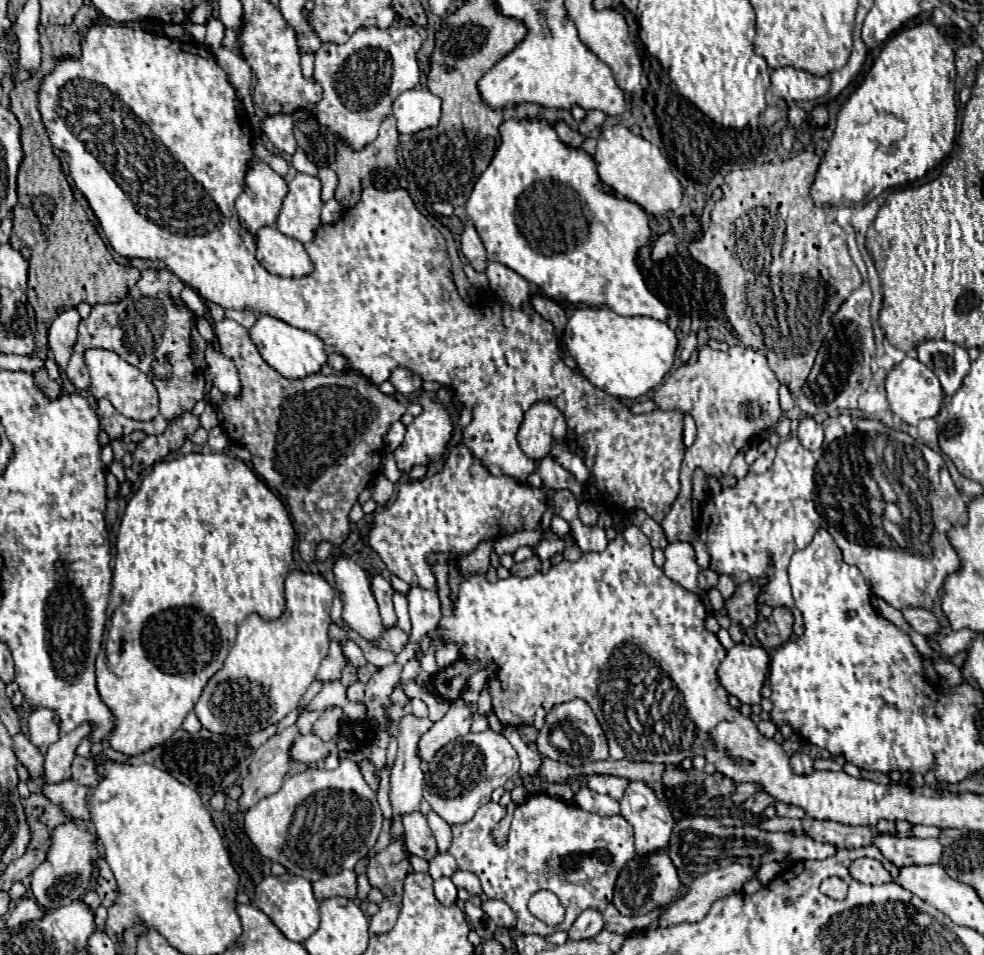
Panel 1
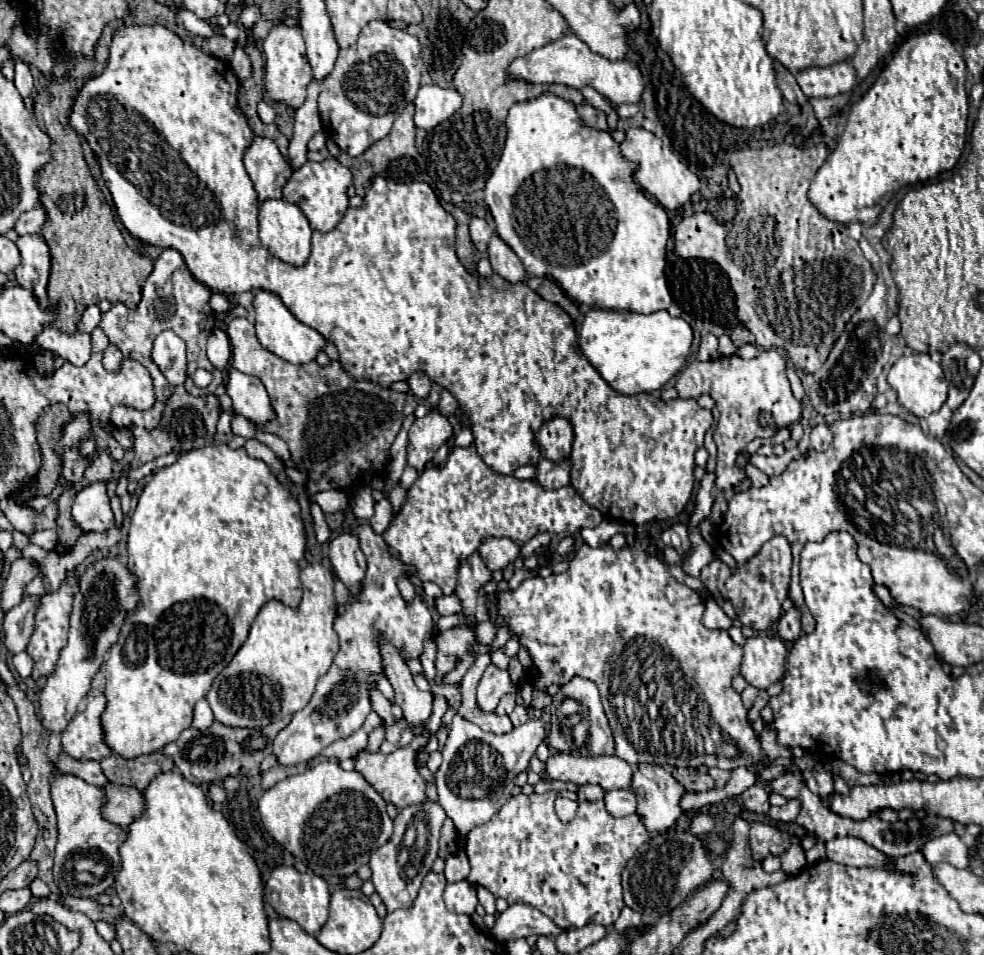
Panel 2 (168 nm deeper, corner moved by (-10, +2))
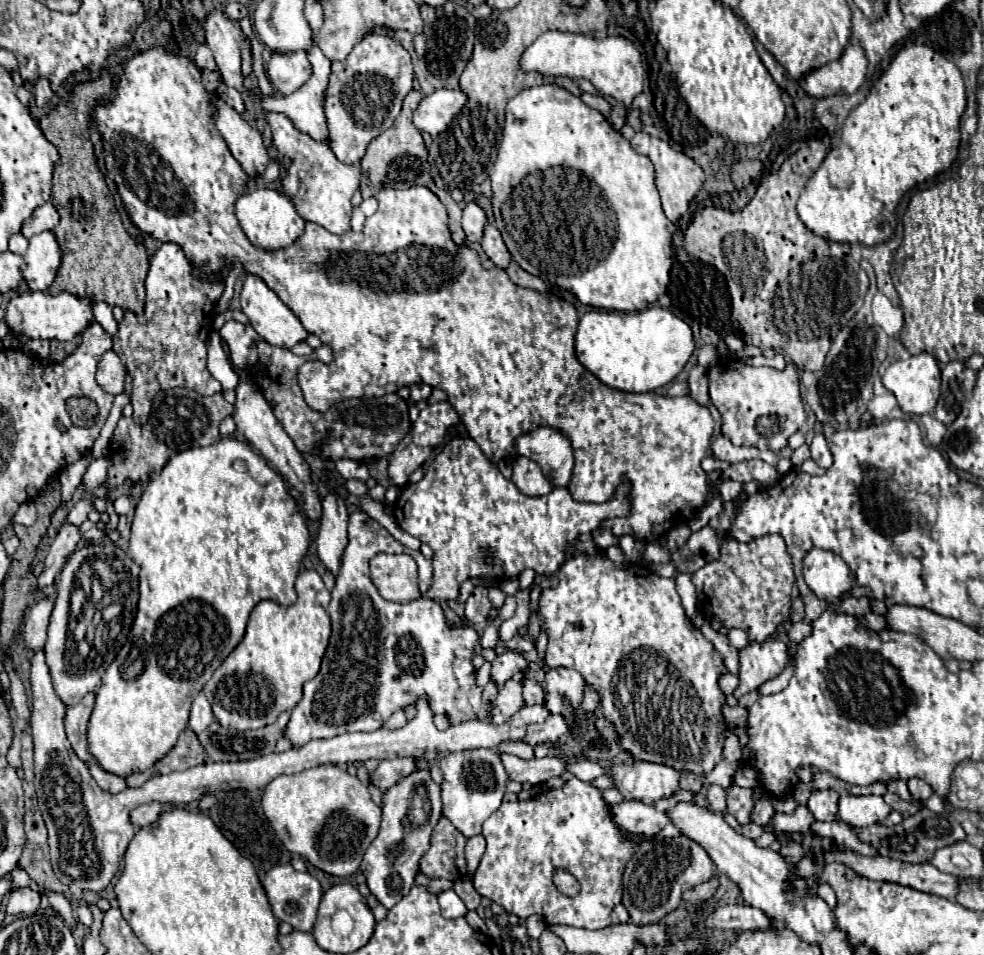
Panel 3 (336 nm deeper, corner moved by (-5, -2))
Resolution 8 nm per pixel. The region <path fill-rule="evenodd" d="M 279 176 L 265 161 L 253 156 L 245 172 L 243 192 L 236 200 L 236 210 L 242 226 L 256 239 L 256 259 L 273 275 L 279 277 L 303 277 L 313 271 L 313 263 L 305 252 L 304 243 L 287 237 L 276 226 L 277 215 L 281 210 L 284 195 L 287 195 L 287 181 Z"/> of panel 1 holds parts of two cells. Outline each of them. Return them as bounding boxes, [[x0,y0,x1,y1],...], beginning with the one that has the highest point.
[[236,156,288,236],[256,224,313,277]]

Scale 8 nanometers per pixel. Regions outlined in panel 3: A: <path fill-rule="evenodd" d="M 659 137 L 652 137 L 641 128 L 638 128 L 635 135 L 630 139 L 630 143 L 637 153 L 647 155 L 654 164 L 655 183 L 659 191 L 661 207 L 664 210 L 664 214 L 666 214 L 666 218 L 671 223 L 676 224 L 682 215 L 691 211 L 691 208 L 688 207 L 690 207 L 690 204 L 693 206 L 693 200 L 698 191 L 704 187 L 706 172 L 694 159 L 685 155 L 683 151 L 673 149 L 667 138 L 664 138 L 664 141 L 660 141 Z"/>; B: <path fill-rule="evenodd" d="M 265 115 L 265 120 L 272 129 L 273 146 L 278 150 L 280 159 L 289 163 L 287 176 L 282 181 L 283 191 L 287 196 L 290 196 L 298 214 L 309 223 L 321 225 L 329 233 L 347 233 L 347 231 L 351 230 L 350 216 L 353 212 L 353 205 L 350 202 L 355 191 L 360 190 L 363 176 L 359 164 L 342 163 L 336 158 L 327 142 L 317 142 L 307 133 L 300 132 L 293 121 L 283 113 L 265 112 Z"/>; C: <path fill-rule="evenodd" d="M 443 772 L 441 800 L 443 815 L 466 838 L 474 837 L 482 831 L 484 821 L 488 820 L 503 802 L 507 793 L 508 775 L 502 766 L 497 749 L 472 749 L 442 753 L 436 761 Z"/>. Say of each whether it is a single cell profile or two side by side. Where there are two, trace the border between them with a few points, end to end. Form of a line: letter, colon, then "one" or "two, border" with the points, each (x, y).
A: one
B: one
C: one

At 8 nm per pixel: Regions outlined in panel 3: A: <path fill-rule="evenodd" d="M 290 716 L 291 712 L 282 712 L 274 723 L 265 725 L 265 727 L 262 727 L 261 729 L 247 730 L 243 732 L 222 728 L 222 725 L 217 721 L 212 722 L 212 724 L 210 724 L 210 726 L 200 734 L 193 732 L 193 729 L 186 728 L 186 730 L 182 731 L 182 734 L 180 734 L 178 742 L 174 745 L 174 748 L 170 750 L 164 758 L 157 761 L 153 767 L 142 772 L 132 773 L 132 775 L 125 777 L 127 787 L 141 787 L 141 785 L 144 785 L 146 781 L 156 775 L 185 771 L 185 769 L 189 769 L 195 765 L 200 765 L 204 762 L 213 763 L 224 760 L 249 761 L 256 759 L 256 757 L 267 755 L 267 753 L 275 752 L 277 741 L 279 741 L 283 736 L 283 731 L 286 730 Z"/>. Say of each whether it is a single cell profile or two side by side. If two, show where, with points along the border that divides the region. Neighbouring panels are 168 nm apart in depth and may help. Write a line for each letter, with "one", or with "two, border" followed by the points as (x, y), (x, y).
A: two, border (199, 734), (198, 740), (204, 749), (207, 761)

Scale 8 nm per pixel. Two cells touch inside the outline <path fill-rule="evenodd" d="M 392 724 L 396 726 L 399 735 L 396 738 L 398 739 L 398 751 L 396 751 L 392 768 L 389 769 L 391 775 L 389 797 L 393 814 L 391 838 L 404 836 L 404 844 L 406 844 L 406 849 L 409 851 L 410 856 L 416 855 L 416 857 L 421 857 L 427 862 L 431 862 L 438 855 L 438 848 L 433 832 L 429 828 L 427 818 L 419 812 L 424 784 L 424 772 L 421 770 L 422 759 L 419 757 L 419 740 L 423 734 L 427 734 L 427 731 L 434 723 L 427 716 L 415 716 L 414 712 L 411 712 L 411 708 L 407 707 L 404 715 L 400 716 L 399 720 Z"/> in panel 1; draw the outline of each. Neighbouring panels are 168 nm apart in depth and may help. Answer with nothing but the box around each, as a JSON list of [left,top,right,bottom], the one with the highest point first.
[[389,707,434,838],[398,810,438,862]]

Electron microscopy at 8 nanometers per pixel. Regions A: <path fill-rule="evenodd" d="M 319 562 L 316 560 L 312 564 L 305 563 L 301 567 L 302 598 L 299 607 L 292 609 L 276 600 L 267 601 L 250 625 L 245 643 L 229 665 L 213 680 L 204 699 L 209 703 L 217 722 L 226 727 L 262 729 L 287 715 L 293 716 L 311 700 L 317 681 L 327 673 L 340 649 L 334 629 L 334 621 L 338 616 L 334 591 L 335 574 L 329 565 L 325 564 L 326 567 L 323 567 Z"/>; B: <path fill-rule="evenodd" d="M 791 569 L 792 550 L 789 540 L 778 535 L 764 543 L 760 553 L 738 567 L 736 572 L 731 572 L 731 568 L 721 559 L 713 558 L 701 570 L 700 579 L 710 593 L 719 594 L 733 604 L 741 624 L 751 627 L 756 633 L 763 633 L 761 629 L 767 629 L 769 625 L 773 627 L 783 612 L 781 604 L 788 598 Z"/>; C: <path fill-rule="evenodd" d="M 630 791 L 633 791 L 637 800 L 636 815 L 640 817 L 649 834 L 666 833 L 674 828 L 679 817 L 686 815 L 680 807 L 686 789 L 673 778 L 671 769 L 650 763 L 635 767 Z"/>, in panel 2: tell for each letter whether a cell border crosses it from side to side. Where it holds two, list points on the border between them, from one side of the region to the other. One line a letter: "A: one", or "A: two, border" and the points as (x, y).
A: one
B: one
C: one

